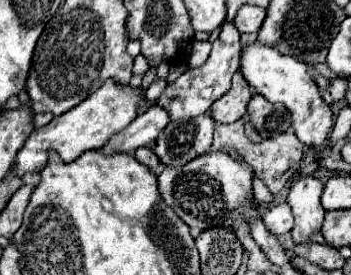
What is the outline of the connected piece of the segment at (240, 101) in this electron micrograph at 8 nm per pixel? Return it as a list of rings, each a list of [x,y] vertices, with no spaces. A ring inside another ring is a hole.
[[[236,72],[232,78],[232,88],[214,102],[212,118],[218,124],[230,124],[246,114],[246,106],[252,98],[252,86],[244,80],[242,72]]]

